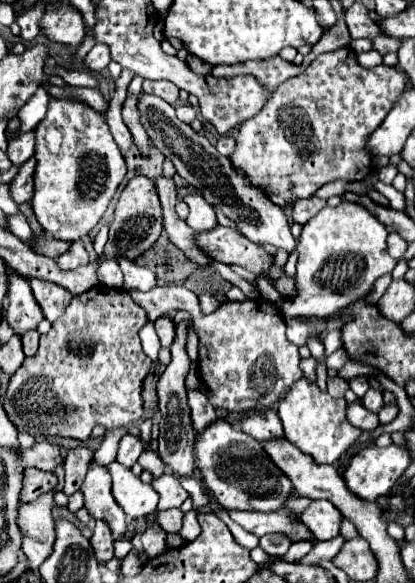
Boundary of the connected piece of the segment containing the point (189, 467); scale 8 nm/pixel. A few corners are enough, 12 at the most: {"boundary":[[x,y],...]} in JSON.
{"boundary":[[177,324],[171,364],[157,384],[159,458],[193,476],[195,430],[185,376],[187,326]]}

